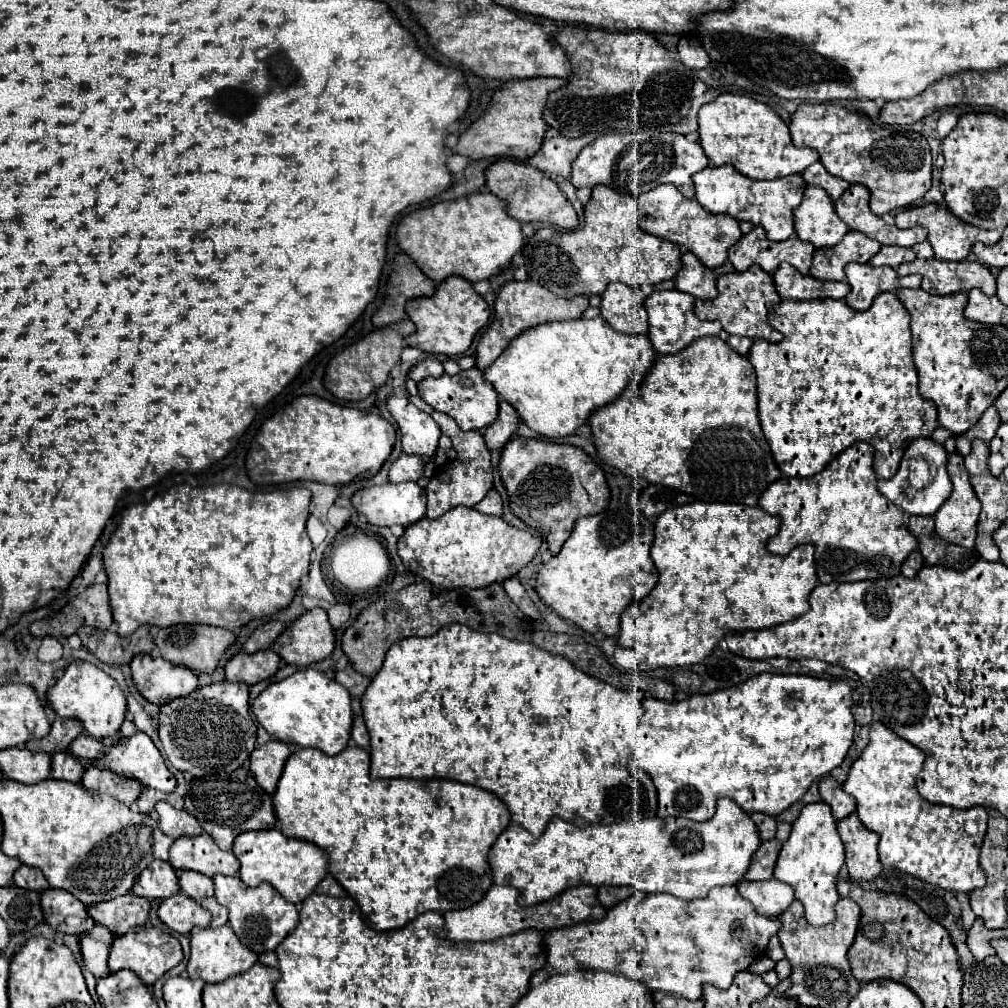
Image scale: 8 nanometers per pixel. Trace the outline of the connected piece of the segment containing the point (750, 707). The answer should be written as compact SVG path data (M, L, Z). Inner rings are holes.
M761 673L751 677L749 681L741 683L739 687L717 691L711 695L697 695L689 697L685 701L659 701L653 697L645 697L645 715L639 723L639 737L637 737L637 749L635 749L635 759L641 769L647 771L651 777L653 785L657 787L657 817L687 817L693 821L707 821L709 817L715 815L715 803L721 797L733 799L745 813L765 813L769 817L781 815L785 809L789 809L797 799L801 799L811 783L823 775L827 775L831 769L843 763L851 743L853 743L853 731L855 731L855 721L851 713L853 704L852 688L845 681L827 681L823 677L798 674L781 673Z

